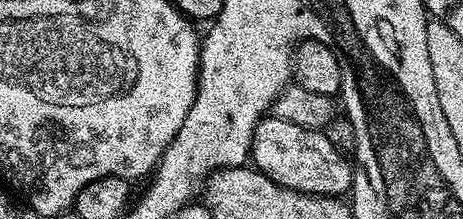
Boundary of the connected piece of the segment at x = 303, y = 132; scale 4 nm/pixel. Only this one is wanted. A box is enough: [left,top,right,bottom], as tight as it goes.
[253,117,352,196]

